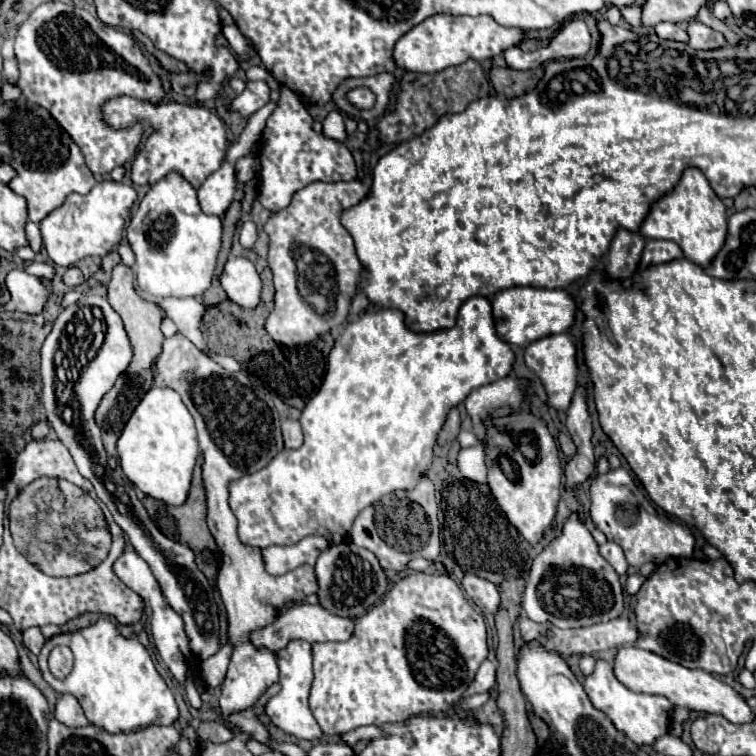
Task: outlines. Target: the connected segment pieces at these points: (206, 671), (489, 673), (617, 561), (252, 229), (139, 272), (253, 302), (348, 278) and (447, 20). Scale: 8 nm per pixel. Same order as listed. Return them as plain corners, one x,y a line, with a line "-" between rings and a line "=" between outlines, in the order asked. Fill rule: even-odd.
226,644
212,658
208,658
200,664
198,672
204,678
204,682
208,684
208,688
216,688
224,682
224,668
230,662
230,652
232,652
232,646
=
484,660
482,666
480,666
480,670
478,670
478,674
476,674
476,678
474,678
474,682
470,684
466,696
486,692
486,690
490,690
494,686
496,686
496,666
494,666
494,662
=
606,542
604,546
598,548
600,556
618,572
618,576
626,576
626,570
628,570
628,562
626,562
626,556
622,552
622,548
616,544
616,542
=
244,222
242,224
242,230
240,230
240,244
244,248
252,248
254,242
258,238
258,230
256,230
256,224
254,222
=
170,172
150,186
126,230
136,254
136,284
152,298
202,296
212,282
216,268
222,220
200,210
196,190
178,172
=
230,256
224,272
220,276
220,284
228,298
236,302
240,308
256,308
260,302
260,276
254,264
246,258
=
360,180
350,182
312,182
306,188
298,190
288,208
272,214
264,226
270,236
270,250
268,250
268,266
274,276
274,310
268,314
264,322
264,330
268,336
286,348
296,348
318,340
322,334
330,334
340,330
348,318
350,304
360,290
362,284
362,264
356,256
354,240
350,232
342,226
340,216
344,210
352,208
354,204
362,202
370,194
370,188
364,186
-
302,248
312,252
320,252
322,256
330,258
330,264
336,270
336,300
330,306
330,314
316,314
314,308
304,302
298,292
298,258
302,256
=
434,14
406,32
394,48
394,60
400,68
410,72
440,72
448,66
462,64
466,60
490,60
500,52
518,46
526,30
500,26
492,16
452,16
452,14

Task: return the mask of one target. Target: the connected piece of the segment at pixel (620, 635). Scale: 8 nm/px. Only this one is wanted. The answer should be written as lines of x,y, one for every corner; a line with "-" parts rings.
518,616
518,628
520,628
522,644
538,642
544,650
558,652
560,656
592,654
592,652
600,652
600,650
608,650
608,648
618,648
622,644
632,644
636,640
636,628
626,618
616,618
616,620
610,620
610,622
600,622
600,624
592,624
592,626
586,626
586,628
562,630
562,628
552,626
550,622
538,624
538,622
532,622
528,616

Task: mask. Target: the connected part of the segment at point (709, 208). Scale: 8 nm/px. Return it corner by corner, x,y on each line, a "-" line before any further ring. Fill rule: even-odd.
688,168
684,172
682,180
676,184
676,188
652,206
648,218
644,220
644,224
640,228
640,234
644,238
676,242
682,248
684,258
706,268
706,266
710,266
714,256
724,246
726,222
728,222
726,208
724,208
722,200
716,198
706,176
696,168

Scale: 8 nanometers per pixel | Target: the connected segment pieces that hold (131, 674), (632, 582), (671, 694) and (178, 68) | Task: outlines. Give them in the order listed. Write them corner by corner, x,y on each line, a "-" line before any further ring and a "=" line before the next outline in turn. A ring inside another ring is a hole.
98,620
84,630
62,632
50,640
46,640
42,652
38,654
40,672
44,680
60,694
72,694
80,706
84,708
90,724
110,732
132,732
138,728
146,728
150,724
170,726
178,718
178,706
174,694
166,686
164,678
158,674
150,652
136,638
124,638
116,624
110,620
-
64,644
74,652
74,668
64,678
58,680
48,670
48,654
54,646
=
630,574
628,580
626,580
626,586
624,586
624,592
626,592
628,596
634,596
634,594
640,590
640,586
642,586
644,580
646,580
646,578
640,576
640,574
=
624,646
618,650
614,658
614,674
632,692
660,694
660,696
666,696
674,706
680,706
686,710
694,710
702,714
720,714
732,724
748,724
754,720
754,712
748,706
746,698
732,686
718,680
716,676
704,670
688,670
676,662
668,662
666,658
660,658
652,652
646,652
634,646
=
154,50
154,56
158,58
158,62
166,68
166,70
170,70
170,72
186,72
188,68
186,68
186,64
182,62
182,60
176,60
176,58
172,58
172,56
168,56
166,52
160,52
160,50

